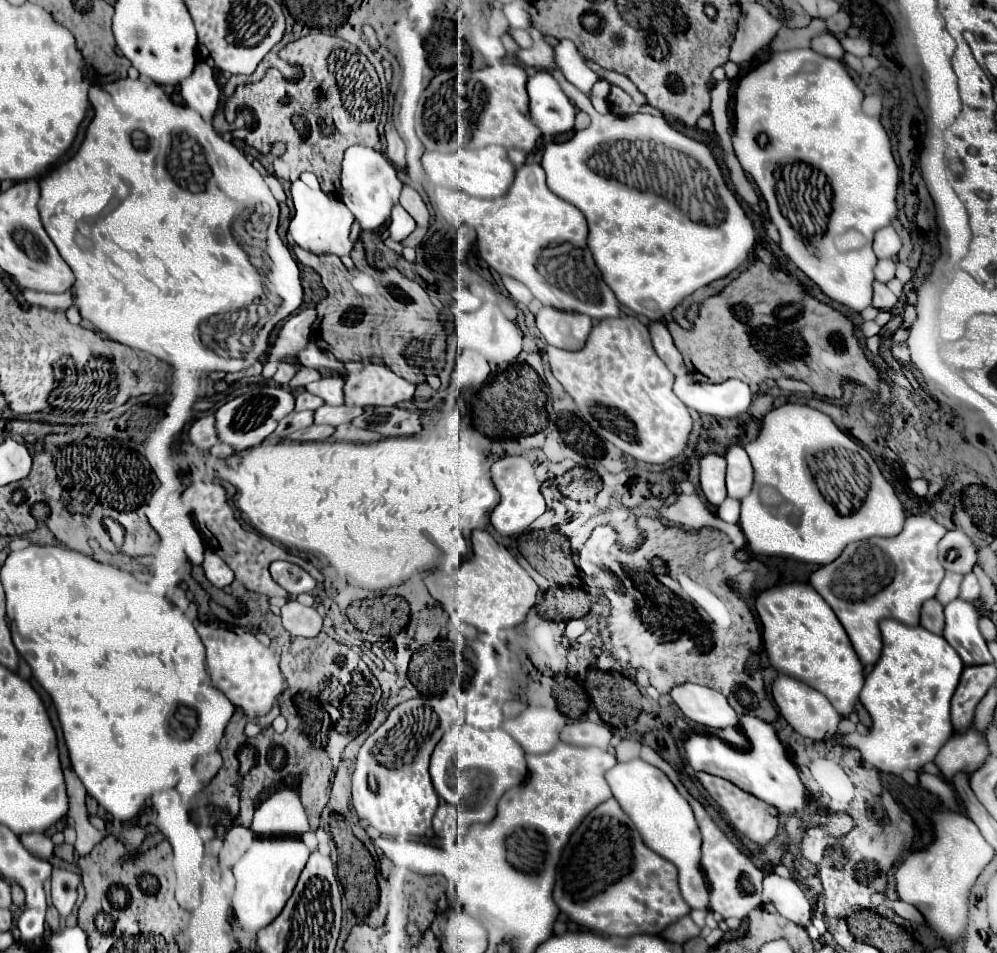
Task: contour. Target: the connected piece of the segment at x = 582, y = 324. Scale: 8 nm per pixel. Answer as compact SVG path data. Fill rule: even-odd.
M543 307L535 319L543 339L549 345L567 351L579 351L593 327L589 317L581 313L565 313L553 307Z

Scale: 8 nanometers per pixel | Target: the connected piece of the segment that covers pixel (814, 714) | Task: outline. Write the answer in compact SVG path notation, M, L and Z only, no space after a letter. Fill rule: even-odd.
M777 675L777 679L773 681L773 699L777 703L779 713L787 719L787 723L803 737L811 737L813 741L829 741L835 737L841 715L835 711L835 707L829 703L829 699L819 693L817 689L805 685L803 681L789 677L789 675Z

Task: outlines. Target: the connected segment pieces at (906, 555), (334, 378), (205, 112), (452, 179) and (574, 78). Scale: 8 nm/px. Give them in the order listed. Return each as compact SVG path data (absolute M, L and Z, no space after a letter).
M909 515L905 529L889 539L867 539L845 547L841 557L819 567L809 583L829 603L845 627L855 653L863 665L875 665L881 653L881 619L897 619L907 625L919 625L921 605L935 597L945 569L937 559L937 543L947 533L929 515Z
M331 375L331 377L323 377L315 383L305 385L305 389L317 397L321 397L325 403L329 405L341 405L343 403L343 377L341 375Z
M197 63L193 73L181 81L181 95L185 103L211 121L219 103L219 85L215 81L213 69L205 63Z
M485 147L485 149L477 149L477 151L469 151L469 149L459 149L455 153L439 153L439 151L427 151L423 155L423 169L429 177L431 183L441 185L441 187L451 187L451 189L459 189L467 195L473 197L483 197L483 199L493 199L493 197L501 197L509 191L509 187L513 185L515 179L515 165L511 163L507 149L503 147Z
M563 39L563 41L559 41L559 45L553 47L553 51L555 51L555 63L561 69L561 73L567 77L567 81L571 81L589 97L589 89L592 89L593 83L598 81L599 77L587 67L587 63L585 63L583 55L577 51L577 47L571 41Z

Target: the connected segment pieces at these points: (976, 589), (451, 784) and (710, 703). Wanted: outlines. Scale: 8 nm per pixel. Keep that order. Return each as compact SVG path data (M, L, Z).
M975 573L965 575L965 579L963 579L963 583L961 583L961 593L959 593L959 597L961 597L963 601L975 603L975 601L979 599L979 595L981 595L981 585L979 585Z
M455 723L437 743L431 755L429 773L441 799L453 803L461 817L473 815L473 821L463 821L465 825L471 825L489 823L497 815L497 801L505 791L521 785L527 775L527 763L523 749L509 733L505 733L505 729L481 731L467 723Z
M683 683L673 687L669 695L675 701L675 705L683 711L683 715L699 725L723 729L739 723L739 715L733 711L729 701L709 687Z

